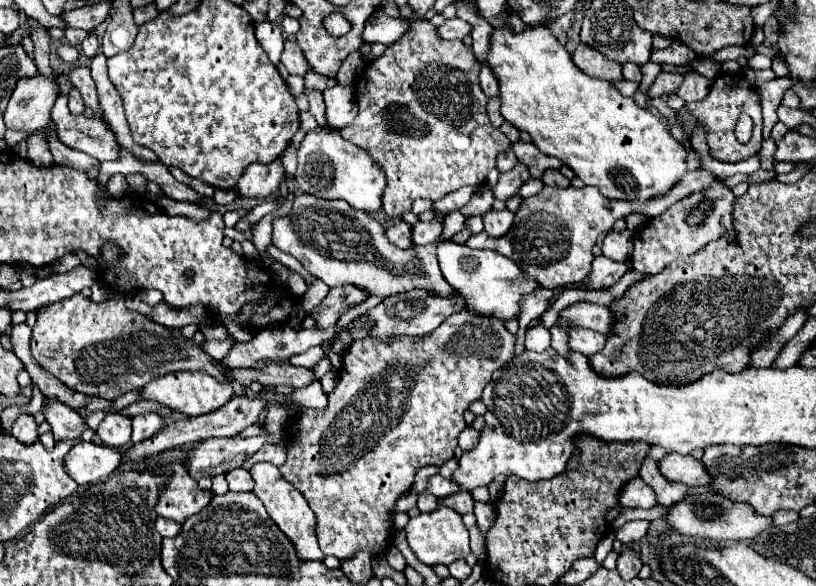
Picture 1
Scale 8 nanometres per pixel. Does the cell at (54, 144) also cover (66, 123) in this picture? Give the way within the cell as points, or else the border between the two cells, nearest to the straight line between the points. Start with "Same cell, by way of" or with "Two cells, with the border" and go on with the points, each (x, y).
Two cells, with the border (56, 135), (65, 146), (85, 152), (85, 154), (89, 154), (90, 157), (96, 158), (101, 163)

